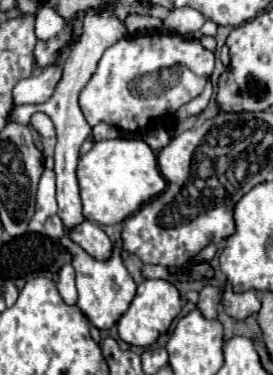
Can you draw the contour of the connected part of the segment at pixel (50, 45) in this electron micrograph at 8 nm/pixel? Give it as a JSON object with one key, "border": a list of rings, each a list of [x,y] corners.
{"border":[[[67,30],[59,32],[55,38],[43,42],[39,40],[35,44],[35,50],[33,50],[33,56],[35,56],[35,64],[45,68],[45,66],[51,66],[51,64],[57,64],[61,62],[63,58],[59,58],[59,46],[63,46],[63,42],[67,42]]]}

